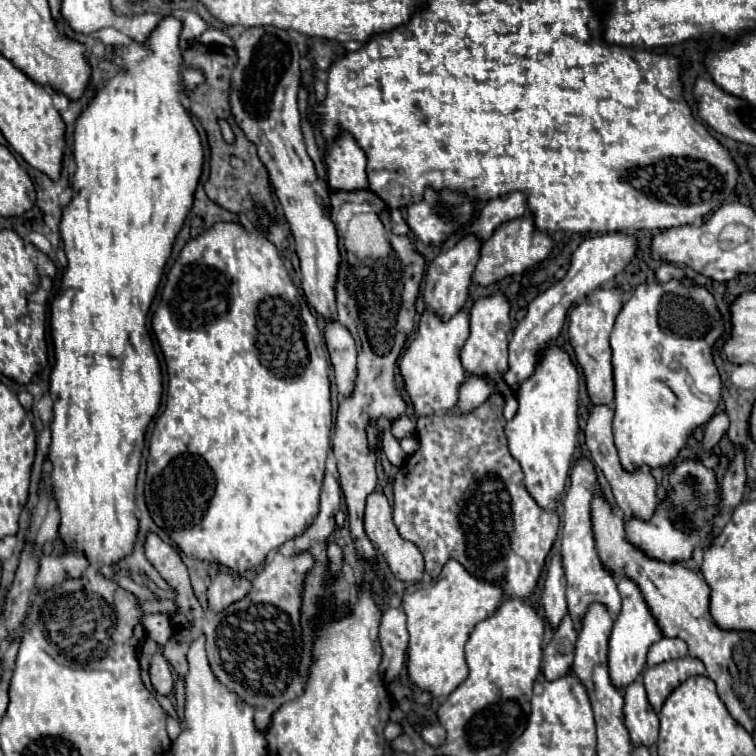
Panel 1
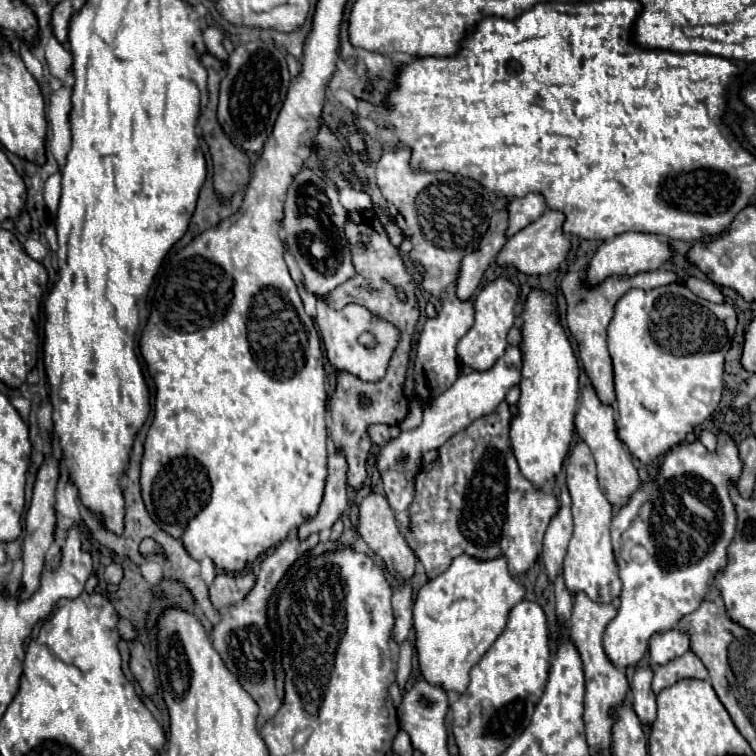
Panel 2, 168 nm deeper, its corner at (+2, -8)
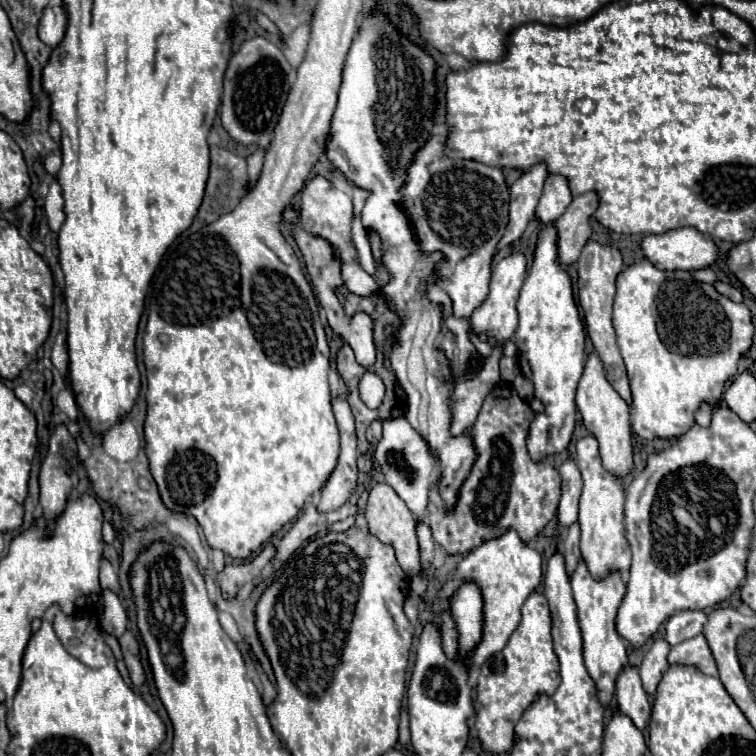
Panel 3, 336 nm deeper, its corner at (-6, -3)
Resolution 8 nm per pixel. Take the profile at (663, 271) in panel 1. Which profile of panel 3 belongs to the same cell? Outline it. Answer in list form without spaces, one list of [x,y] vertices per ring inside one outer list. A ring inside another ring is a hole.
[[[714,282],[714,288],[722,294],[722,296],[726,296],[726,298],[730,298],[730,300],[734,300],[734,302],[742,302],[742,292],[738,290],[738,288],[734,288],[734,286],[730,286],[730,284],[724,284],[724,282]]]

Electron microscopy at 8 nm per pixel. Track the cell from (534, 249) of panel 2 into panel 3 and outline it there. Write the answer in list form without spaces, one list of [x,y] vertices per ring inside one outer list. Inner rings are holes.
[[[594,192],[576,196],[566,212],[554,222],[558,232],[558,262],[568,266],[578,260],[584,244],[588,242],[592,228],[590,228],[590,214],[598,208],[598,196]]]

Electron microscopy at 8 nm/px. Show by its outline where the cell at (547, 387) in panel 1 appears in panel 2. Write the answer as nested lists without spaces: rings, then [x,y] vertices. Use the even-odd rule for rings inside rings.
[[[532,289],[522,307],[522,381],[520,381],[520,401],[518,417],[512,419],[510,441],[520,465],[522,475],[536,487],[552,481],[560,469],[562,461],[570,449],[570,439],[574,433],[574,415],[578,399],[578,359],[572,345],[560,325],[558,315],[554,315],[552,295],[544,289]]]

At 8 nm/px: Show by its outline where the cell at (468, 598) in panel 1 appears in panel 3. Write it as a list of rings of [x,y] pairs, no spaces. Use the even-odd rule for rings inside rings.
[[[508,530],[504,536],[488,540],[482,546],[478,546],[476,550],[466,554],[466,558],[456,566],[454,576],[440,588],[440,592],[436,594],[436,602],[432,604],[432,614],[436,614],[438,622],[440,622],[440,638],[442,638],[444,654],[452,660],[460,660],[460,644],[458,644],[456,624],[454,624],[448,608],[452,604],[452,596],[456,594],[456,588],[460,588],[460,584],[464,584],[464,578],[476,582],[476,586],[482,592],[482,600],[484,600],[482,640],[462,660],[464,668],[470,670],[472,666],[482,666],[486,662],[486,658],[500,652],[506,646],[510,634],[516,630],[516,626],[520,622],[522,604],[526,602],[526,598],[536,590],[536,586],[542,580],[542,556],[536,550],[532,550],[528,544],[524,544],[514,530]]]

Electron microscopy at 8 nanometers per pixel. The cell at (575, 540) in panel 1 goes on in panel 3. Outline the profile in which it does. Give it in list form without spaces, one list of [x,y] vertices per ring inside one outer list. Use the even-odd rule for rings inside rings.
[[[584,436],[576,444],[576,464],[580,468],[584,488],[580,496],[580,552],[582,560],[596,580],[608,576],[608,572],[628,572],[630,570],[630,546],[624,538],[624,488],[622,480],[608,474],[602,468],[598,442],[594,436]]]

